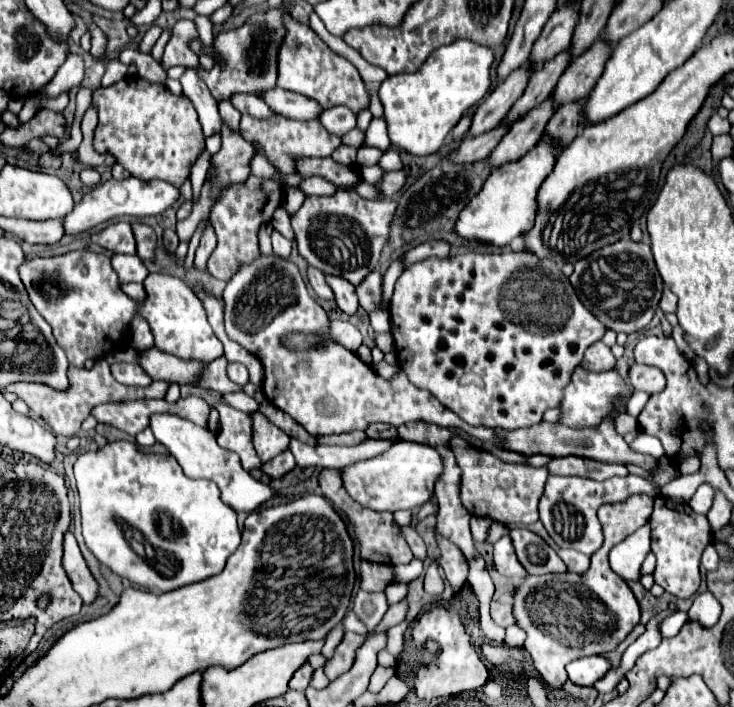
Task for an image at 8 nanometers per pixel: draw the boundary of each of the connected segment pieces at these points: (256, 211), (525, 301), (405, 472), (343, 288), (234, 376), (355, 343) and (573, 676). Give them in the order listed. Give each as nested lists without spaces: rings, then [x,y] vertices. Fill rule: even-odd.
[[[248,175],[248,179],[242,183],[220,187],[220,195],[210,209],[210,223],[218,235],[218,247],[214,249],[207,263],[208,273],[212,277],[220,281],[230,281],[240,265],[252,263],[260,257],[258,229],[262,223],[270,223],[272,213],[282,203],[282,191],[284,185],[278,179],[262,179],[256,175]]]
[[[512,251],[512,253],[500,253],[500,255],[482,255],[482,253],[466,253],[466,255],[456,255],[448,259],[426,259],[420,263],[414,263],[408,267],[400,279],[396,281],[394,287],[394,297],[390,301],[390,327],[392,327],[392,337],[394,337],[394,347],[398,355],[398,365],[402,371],[408,375],[410,383],[414,383],[420,389],[430,391],[460,419],[464,419],[468,425],[486,425],[486,427],[504,427],[504,429],[518,429],[518,427],[530,427],[538,421],[542,421],[542,415],[550,407],[558,407],[564,397],[564,387],[570,383],[570,377],[574,369],[582,363],[584,351],[600,341],[604,333],[608,331],[604,323],[600,323],[578,299],[574,287],[570,281],[562,275],[562,267],[558,263],[552,263],[552,259],[536,259],[532,253],[524,251]]]
[[[396,441],[382,455],[346,465],[340,469],[340,473],[346,493],[362,507],[368,507],[372,511],[396,511],[396,509],[416,509],[424,505],[434,491],[434,481],[438,479],[440,469],[442,459],[430,445]]]
[[[326,275],[326,281],[336,295],[336,305],[346,315],[354,315],[358,311],[358,299],[356,299],[356,293],[354,293],[354,285],[348,283],[342,277],[332,277],[332,275]]]
[[[230,363],[228,365],[228,377],[238,383],[238,385],[244,385],[248,383],[248,369],[242,365],[242,363]]]
[[[330,321],[330,333],[326,335],[326,339],[346,347],[348,351],[356,351],[360,345],[362,345],[362,337],[360,337],[360,331],[348,323],[348,321]]]
[[[598,655],[580,657],[572,663],[568,663],[568,667],[566,667],[570,681],[576,685],[586,685],[586,687],[590,687],[598,679],[602,679],[608,669],[610,669],[608,661],[604,657],[598,657]]]

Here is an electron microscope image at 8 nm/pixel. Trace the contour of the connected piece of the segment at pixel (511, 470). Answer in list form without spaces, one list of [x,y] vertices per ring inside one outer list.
[[[452,435],[450,447],[456,455],[458,467],[462,469],[460,501],[468,509],[468,513],[476,517],[490,517],[506,527],[530,525],[538,521],[538,499],[548,477],[546,467],[504,463],[492,453],[472,447],[466,439],[462,439],[462,435]]]

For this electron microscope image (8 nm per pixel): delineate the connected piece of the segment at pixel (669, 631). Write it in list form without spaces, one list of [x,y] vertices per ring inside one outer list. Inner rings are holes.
[[[671,612],[660,625],[662,638],[669,638],[677,635],[686,621],[688,621],[688,615],[686,612]]]

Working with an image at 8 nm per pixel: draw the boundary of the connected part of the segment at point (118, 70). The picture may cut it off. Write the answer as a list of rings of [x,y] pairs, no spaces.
[[[106,65],[106,73],[102,77],[102,87],[124,79],[126,77],[126,69],[128,69],[126,65]]]

